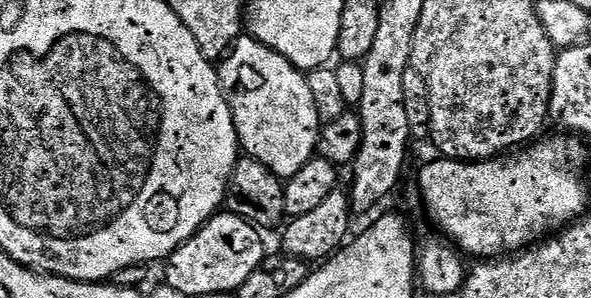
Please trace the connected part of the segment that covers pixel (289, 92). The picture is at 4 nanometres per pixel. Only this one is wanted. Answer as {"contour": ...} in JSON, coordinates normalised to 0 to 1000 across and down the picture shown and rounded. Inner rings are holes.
{"contour":[[[421,114],[411,117],[374,205],[369,268],[396,386],[408,507],[421,534],[437,537],[447,557],[453,557],[453,570],[460,570],[472,597],[501,587],[508,570],[514,570],[521,540],[533,534],[541,453],[535,342],[528,342],[528,302],[521,302],[518,255],[497,218],[489,215],[474,178],[462,174]]]}

